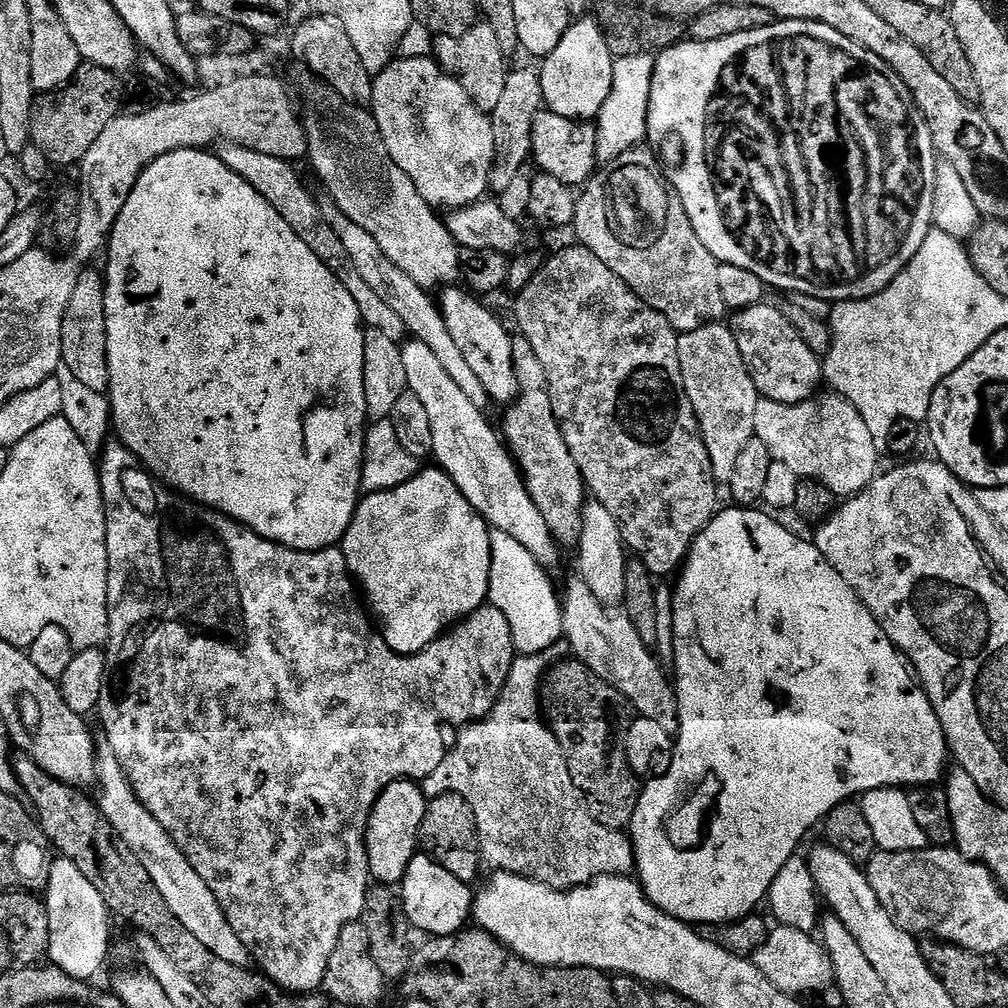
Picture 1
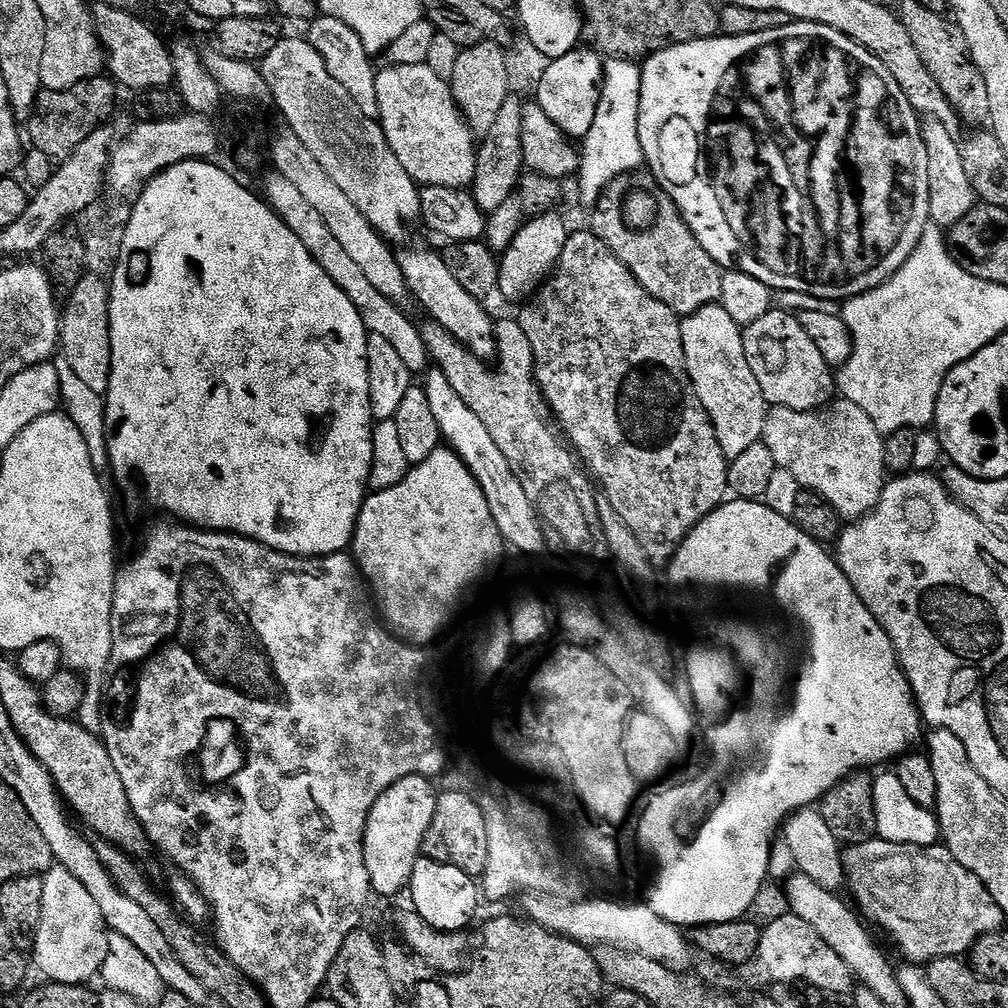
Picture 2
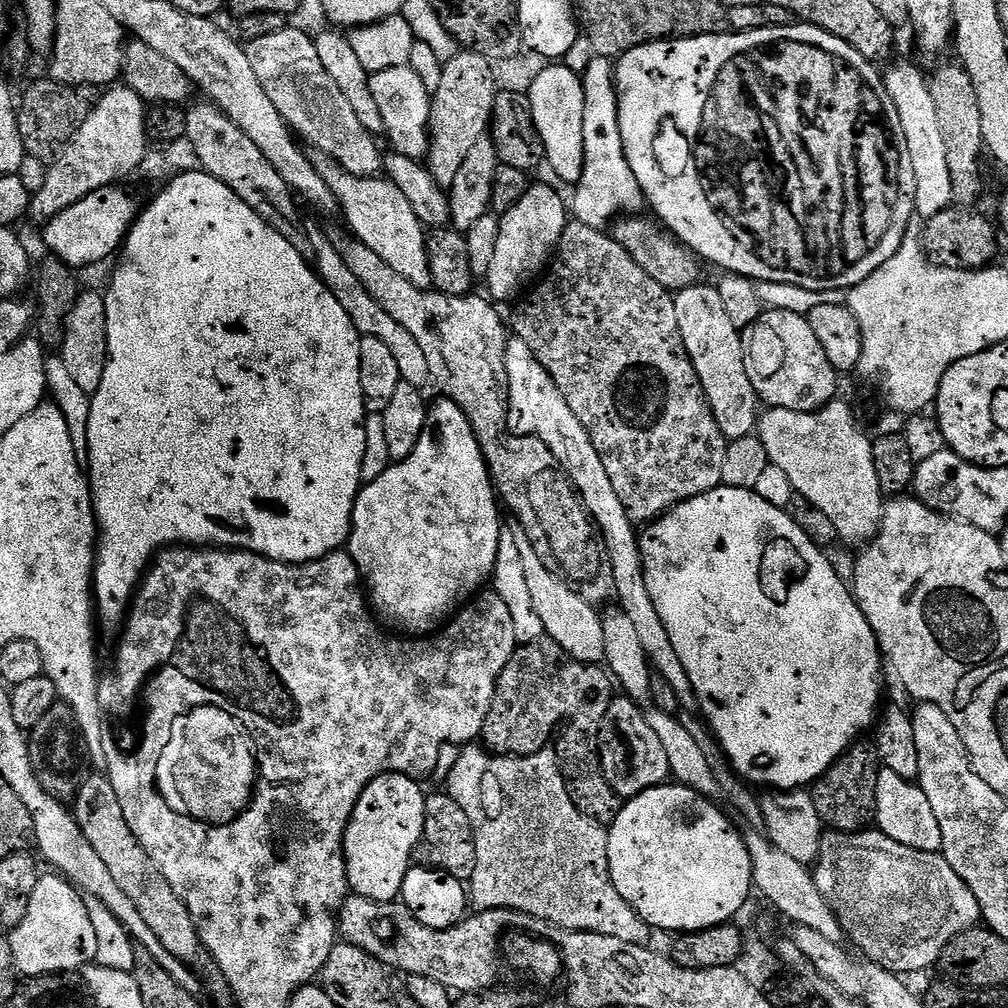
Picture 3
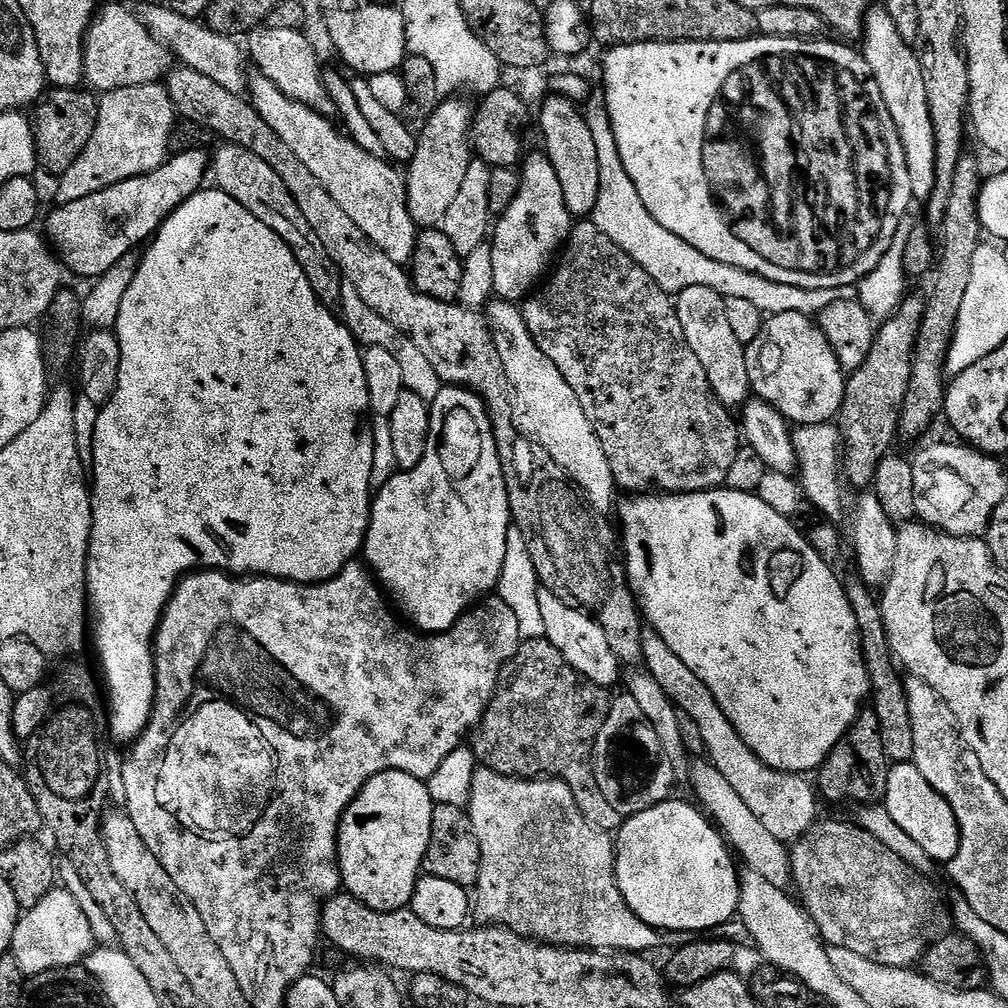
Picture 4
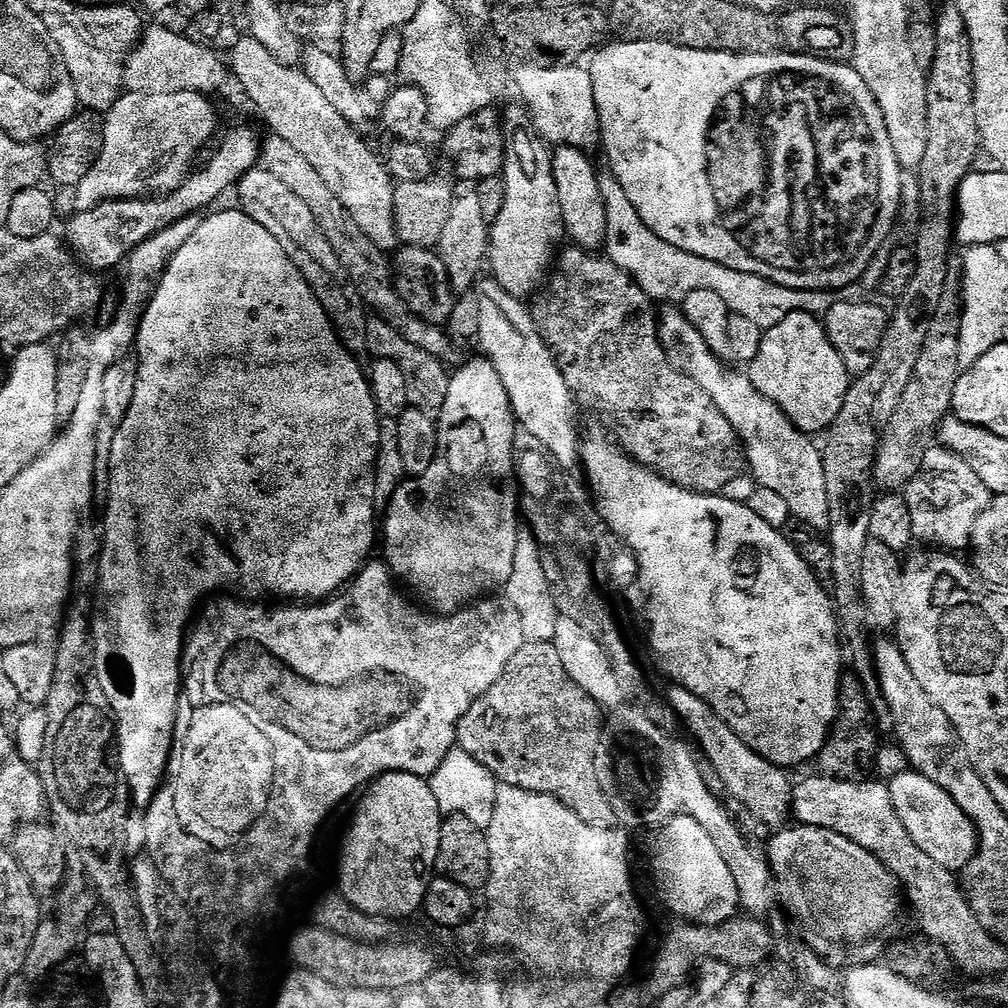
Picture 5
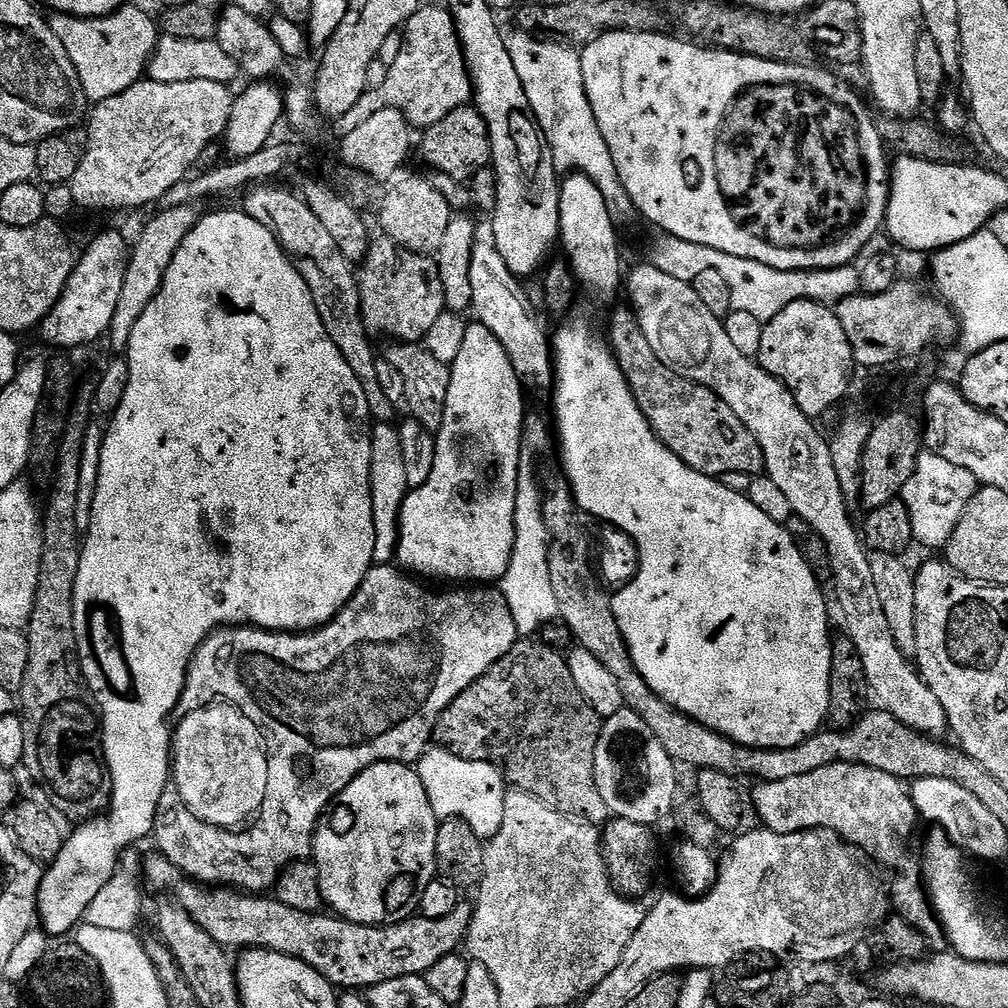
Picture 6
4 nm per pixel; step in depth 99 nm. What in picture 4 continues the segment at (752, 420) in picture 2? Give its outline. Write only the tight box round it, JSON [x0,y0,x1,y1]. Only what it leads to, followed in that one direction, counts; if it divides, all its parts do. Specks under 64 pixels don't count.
[674,286,753,410]

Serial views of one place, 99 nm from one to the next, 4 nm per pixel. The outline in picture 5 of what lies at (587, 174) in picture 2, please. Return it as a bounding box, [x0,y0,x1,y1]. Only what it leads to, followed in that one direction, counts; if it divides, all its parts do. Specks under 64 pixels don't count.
[599,170,731,302]

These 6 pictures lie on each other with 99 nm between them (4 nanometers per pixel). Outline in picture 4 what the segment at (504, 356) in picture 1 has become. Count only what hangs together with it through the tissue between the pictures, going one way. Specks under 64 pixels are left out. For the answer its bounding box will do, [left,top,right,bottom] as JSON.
[246,74,418,266]

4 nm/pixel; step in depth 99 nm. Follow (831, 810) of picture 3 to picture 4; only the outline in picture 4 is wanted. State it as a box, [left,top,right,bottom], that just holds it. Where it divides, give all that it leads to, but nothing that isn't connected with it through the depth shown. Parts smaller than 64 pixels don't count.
[818,706,890,806]

